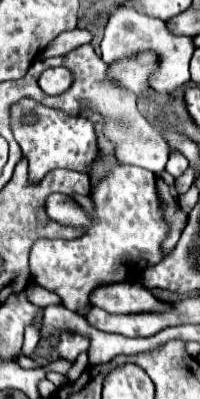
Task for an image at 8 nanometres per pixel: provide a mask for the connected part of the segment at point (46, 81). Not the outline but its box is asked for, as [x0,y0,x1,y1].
[40,67,72,95]

